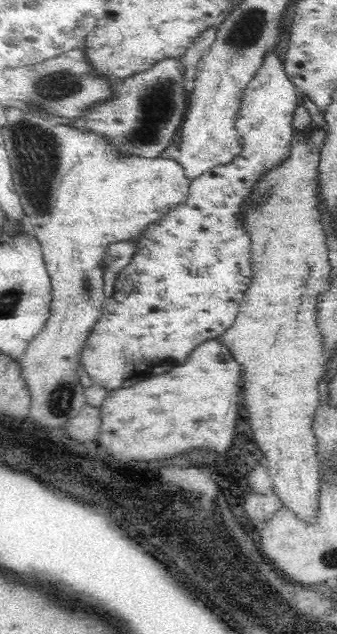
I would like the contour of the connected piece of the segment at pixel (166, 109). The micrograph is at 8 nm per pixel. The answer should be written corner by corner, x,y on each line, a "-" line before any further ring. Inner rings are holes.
162,58
149,68
137,71
128,78
113,82
107,98
92,102
77,118
66,122
68,127
81,134
91,134
103,142
117,158
157,158
173,142
185,114
187,114
190,84
185,77
185,66
179,58

